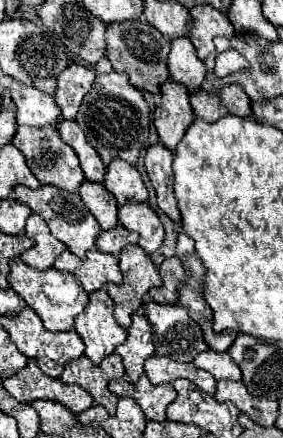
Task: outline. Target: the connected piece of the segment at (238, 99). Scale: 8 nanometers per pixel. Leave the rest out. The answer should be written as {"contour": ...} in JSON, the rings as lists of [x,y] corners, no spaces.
{"contour":[[[229,85],[219,91],[207,93],[207,91],[197,91],[189,95],[191,107],[195,111],[195,117],[213,123],[221,119],[223,115],[237,115],[237,117],[249,117],[253,115],[251,101],[247,99],[245,91],[239,85]]]}

